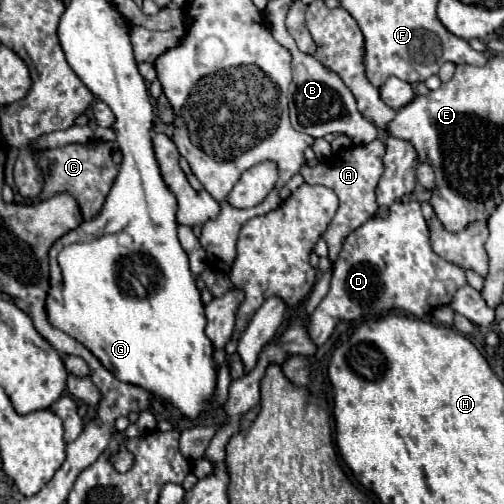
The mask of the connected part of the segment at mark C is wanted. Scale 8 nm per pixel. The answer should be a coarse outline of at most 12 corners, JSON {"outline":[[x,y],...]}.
{"outline":[[109,142],[41,150],[35,200],[71,194],[91,220],[117,176]]}

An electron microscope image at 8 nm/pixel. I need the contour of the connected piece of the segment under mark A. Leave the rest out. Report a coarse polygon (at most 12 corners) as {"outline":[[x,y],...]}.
{"outline":[[385,144],[351,146],[301,168],[339,198],[325,230],[331,266],[347,234],[377,214]]}

